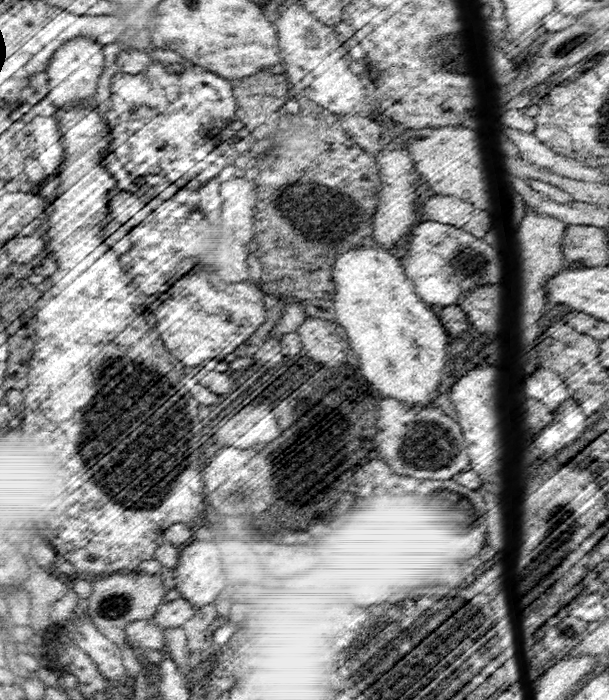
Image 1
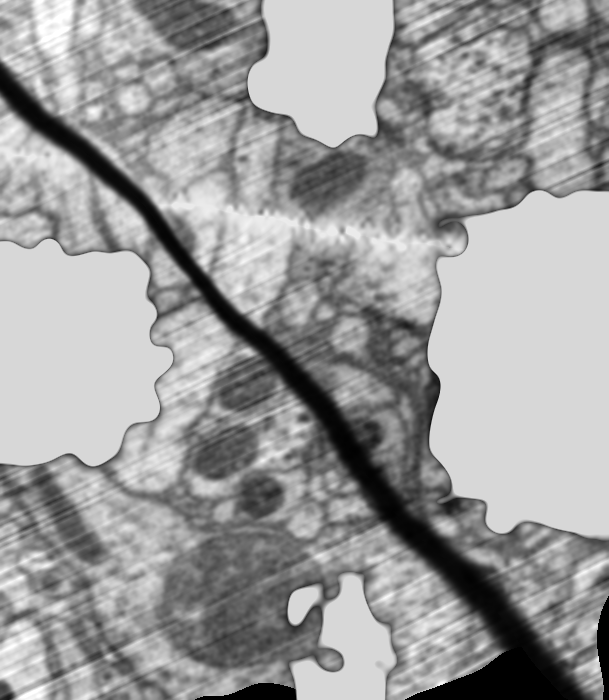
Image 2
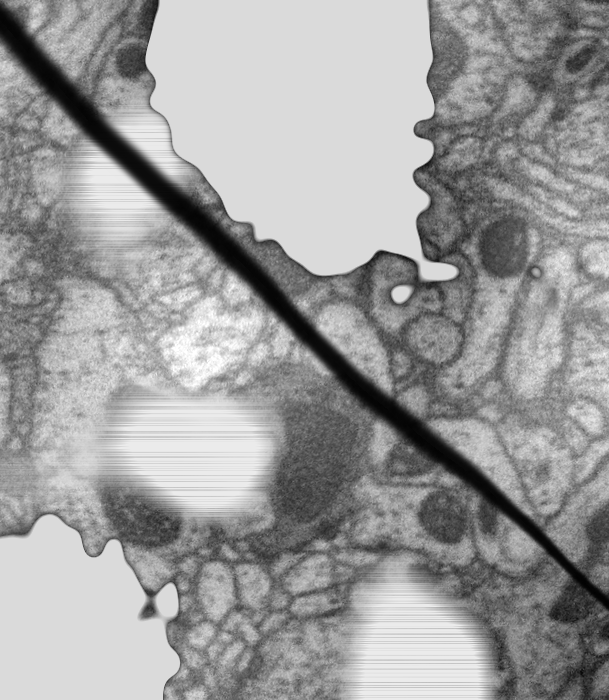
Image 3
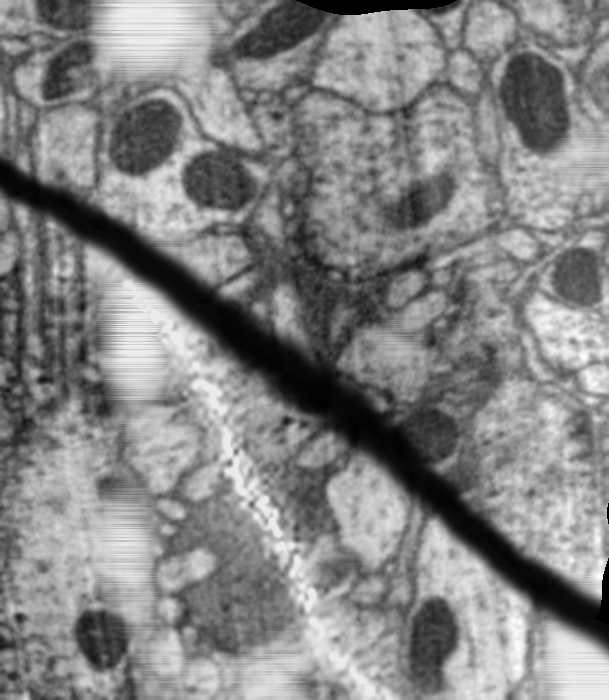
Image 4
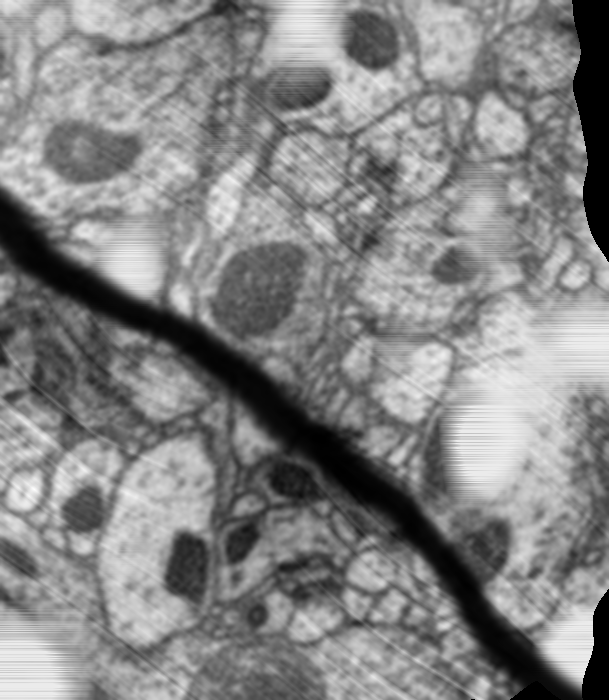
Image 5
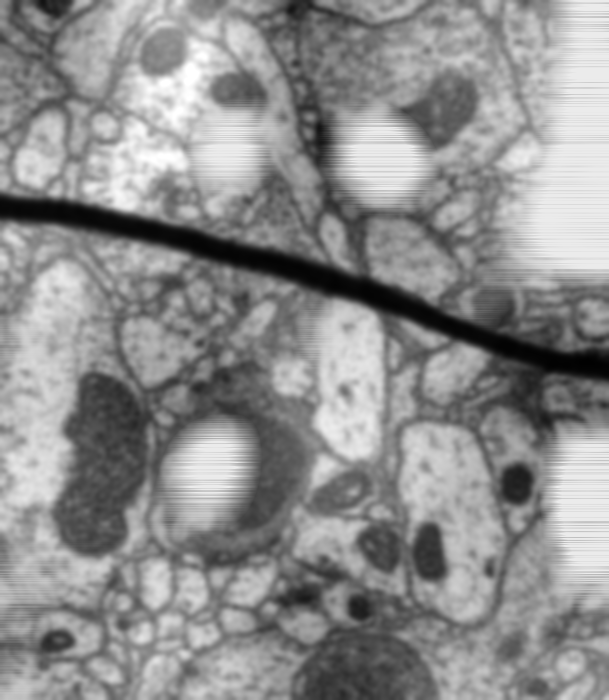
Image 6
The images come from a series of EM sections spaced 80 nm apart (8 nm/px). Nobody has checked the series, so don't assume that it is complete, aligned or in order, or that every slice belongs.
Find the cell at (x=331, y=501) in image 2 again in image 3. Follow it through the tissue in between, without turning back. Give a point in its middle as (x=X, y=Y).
(x=325, y=602)

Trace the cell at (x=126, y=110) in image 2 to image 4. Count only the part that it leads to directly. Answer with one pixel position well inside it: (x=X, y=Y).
(x=421, y=312)

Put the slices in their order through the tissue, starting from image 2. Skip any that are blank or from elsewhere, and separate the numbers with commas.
2, 1, 3, 6, 5, 4

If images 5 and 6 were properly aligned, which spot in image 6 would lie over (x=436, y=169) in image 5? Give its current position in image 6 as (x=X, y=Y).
(x=100, y=200)

